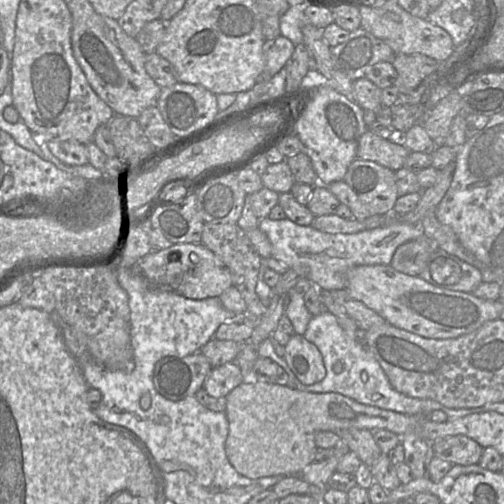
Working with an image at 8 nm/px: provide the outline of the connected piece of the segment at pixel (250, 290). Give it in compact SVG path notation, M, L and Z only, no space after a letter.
M205 223L202 231L201 243L211 250L229 269L232 286L241 293L247 305L247 313L253 319L259 319L265 312L267 304L262 303L256 293L256 284L261 266L261 257L246 232L237 223Z

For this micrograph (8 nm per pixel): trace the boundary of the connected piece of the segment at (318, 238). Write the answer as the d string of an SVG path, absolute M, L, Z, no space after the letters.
M269 217L260 219L258 227L266 234L271 243L271 257L286 267L294 269L319 289L328 291L345 289L347 285L347 273L352 267L360 265L390 265L393 254L400 245L424 235L421 222L413 224L393 222L383 227L363 230L352 234L325 233L313 228L311 225L298 225L287 217L281 220L273 220Z

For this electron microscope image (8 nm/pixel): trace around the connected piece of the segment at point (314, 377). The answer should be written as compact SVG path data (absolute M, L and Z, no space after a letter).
M295 334L284 347L285 361L302 384L312 385L324 379L323 358L313 343Z

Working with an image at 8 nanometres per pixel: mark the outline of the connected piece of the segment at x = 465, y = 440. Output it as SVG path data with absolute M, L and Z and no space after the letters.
M455 435L432 442L434 456L453 465L478 464L483 449L476 441L465 435Z

